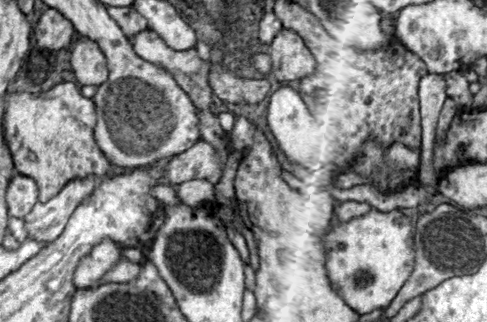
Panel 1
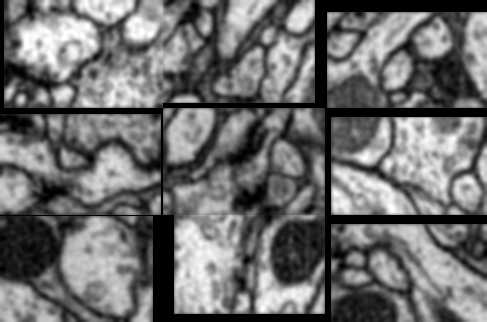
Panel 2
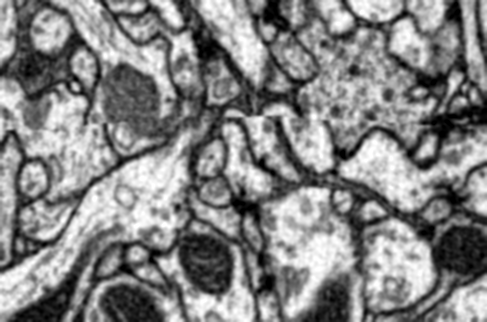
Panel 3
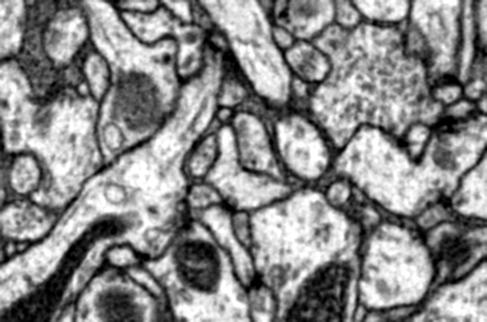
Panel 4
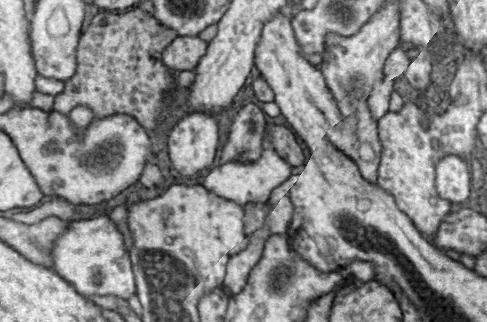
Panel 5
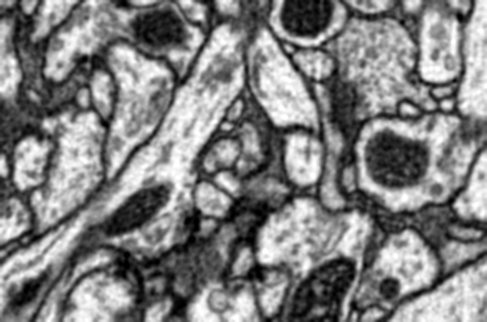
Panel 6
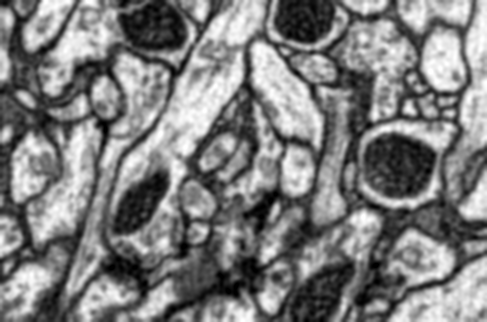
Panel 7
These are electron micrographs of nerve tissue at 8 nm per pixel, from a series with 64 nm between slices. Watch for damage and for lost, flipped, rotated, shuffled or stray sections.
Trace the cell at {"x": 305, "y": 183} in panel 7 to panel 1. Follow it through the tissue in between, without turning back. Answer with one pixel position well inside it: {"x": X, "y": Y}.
{"x": 288, "y": 118}

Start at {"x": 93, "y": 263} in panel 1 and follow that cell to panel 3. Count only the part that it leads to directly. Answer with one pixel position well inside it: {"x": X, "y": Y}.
{"x": 114, "y": 262}

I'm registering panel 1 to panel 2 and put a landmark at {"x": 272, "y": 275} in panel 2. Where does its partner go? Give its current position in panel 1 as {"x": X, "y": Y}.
{"x": 223, "y": 293}

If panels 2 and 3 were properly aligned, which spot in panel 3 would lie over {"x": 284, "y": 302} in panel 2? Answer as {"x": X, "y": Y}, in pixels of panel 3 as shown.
{"x": 218, "y": 309}

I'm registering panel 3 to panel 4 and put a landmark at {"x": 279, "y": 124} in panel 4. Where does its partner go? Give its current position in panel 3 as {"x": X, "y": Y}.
{"x": 289, "y": 124}

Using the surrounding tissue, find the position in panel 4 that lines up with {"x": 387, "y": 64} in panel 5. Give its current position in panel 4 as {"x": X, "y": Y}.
{"x": 107, "y": 74}

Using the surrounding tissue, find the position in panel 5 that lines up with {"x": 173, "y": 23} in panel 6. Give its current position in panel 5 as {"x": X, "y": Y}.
{"x": 326, "y": 9}

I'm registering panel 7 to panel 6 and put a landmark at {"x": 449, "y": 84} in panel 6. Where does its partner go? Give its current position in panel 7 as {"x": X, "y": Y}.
{"x": 454, "y": 91}

